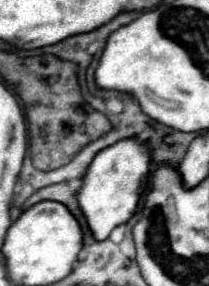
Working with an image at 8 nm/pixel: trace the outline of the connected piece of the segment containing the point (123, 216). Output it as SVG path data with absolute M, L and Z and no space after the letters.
M124 138L96 154L78 190L78 204L96 240L106 240L116 226L126 224L134 216L150 178L150 160L148 144L138 138Z

